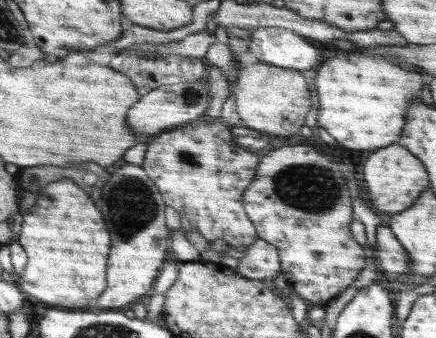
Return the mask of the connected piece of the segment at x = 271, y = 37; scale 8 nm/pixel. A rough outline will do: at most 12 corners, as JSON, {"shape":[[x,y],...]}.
{"shape":[[260,28],[248,51],[260,62],[312,71],[322,49],[290,29]]}

